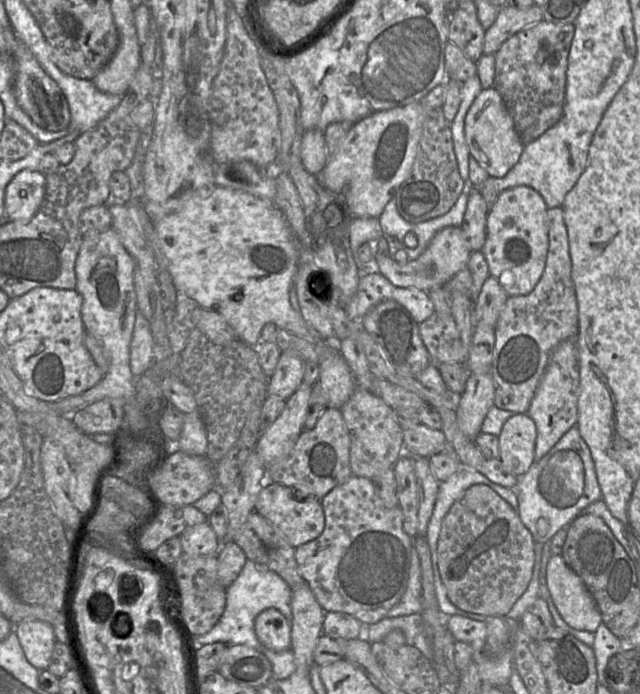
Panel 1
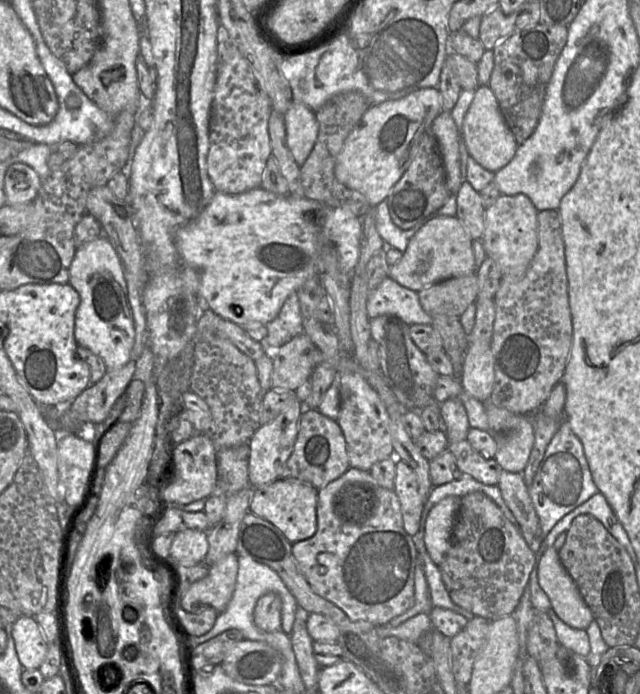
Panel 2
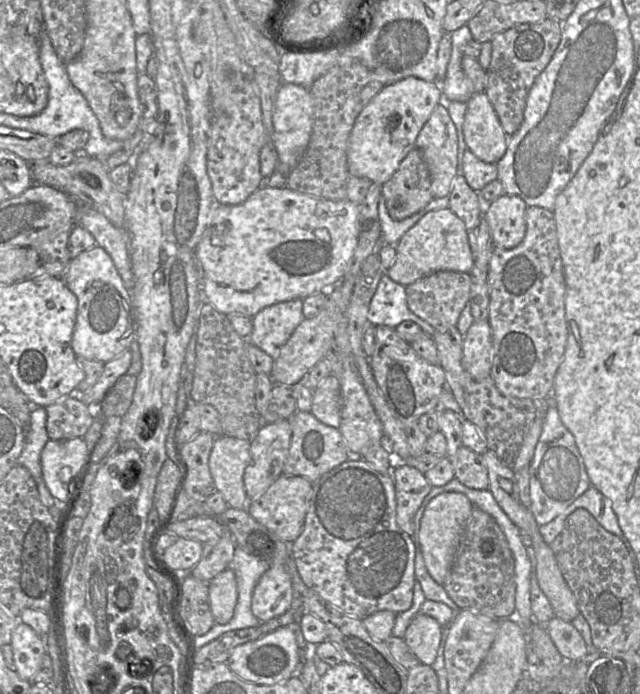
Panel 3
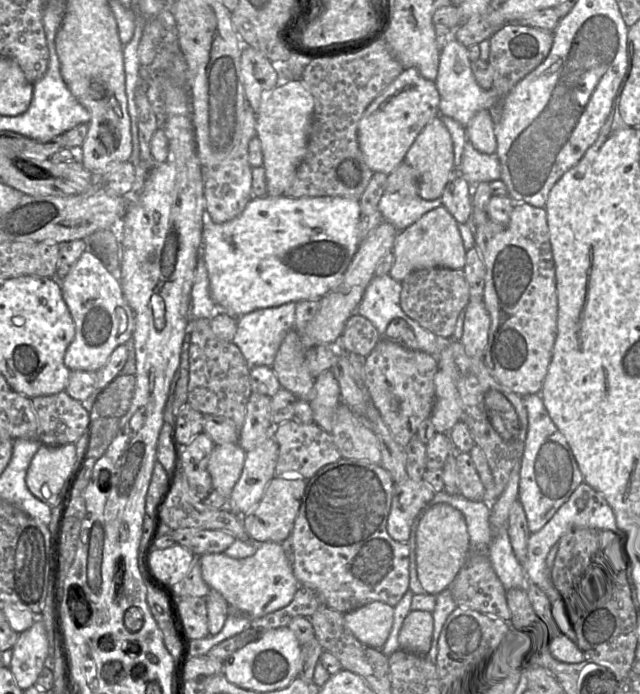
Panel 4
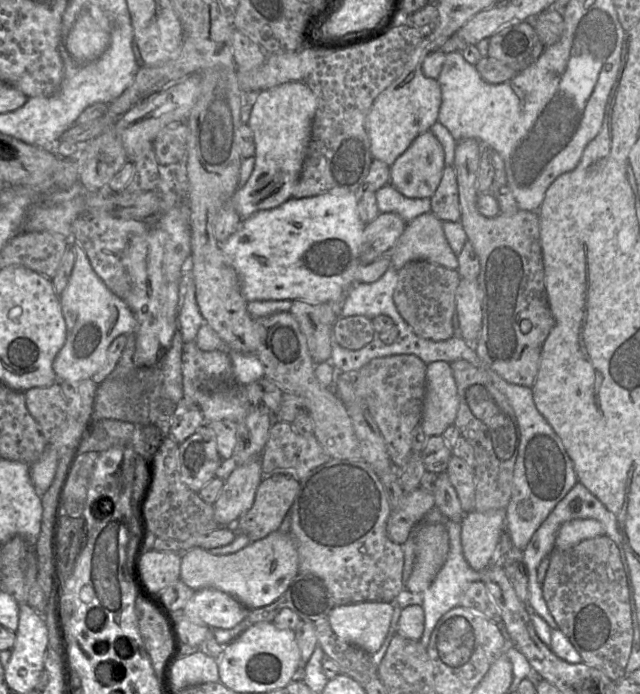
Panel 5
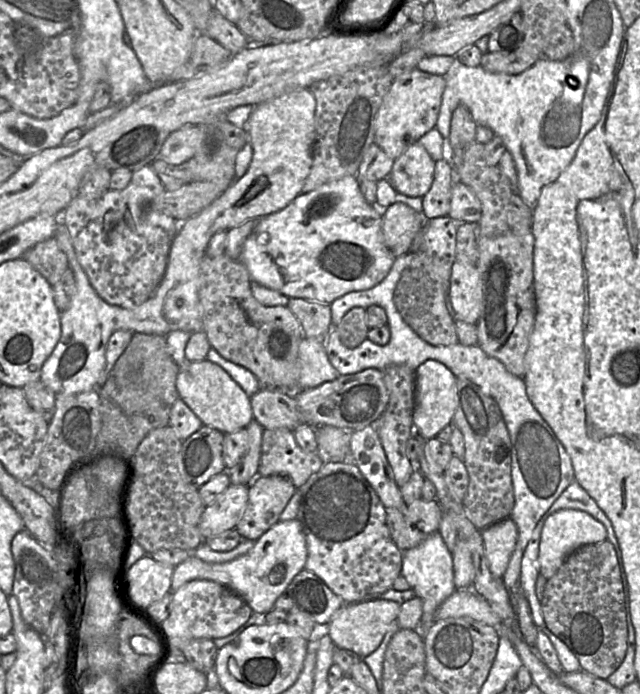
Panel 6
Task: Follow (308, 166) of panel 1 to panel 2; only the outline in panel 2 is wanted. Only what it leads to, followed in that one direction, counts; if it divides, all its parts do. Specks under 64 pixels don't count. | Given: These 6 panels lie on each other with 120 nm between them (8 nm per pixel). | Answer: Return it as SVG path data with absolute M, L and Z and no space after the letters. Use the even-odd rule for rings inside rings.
M293 101L283 115L286 142L296 163L302 166L310 155L317 136L315 112L306 105Z

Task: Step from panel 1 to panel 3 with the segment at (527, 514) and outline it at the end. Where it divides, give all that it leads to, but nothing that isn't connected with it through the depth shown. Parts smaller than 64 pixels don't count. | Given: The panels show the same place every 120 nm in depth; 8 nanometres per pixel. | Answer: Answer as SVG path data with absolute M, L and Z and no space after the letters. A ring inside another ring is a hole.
M551 400L529 465L529 474L529 508L539 526L552 521L591 486L575 438L562 423L560 414Z

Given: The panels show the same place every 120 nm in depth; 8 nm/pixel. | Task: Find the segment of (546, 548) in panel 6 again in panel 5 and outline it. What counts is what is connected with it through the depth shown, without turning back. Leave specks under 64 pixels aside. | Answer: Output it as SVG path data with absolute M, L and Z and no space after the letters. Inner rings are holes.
M574 519L563 523L555 538L555 549L569 548L582 540L604 534L601 523L595 519Z

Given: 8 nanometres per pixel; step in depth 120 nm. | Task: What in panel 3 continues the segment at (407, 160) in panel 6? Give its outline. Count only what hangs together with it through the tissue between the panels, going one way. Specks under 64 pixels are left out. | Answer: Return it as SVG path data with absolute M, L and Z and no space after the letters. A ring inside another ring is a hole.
M441 102L435 107L418 134L415 148L420 151L428 167L432 197L443 198L448 196L453 181L458 175L458 137L456 127L449 116L446 102Z

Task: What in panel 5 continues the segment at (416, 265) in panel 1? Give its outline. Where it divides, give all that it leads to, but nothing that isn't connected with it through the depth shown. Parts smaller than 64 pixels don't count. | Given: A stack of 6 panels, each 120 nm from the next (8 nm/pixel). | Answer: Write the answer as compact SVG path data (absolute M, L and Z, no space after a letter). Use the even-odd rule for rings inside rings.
M431 211L421 214L407 223L391 256L392 266L401 270L407 263L415 260L427 260L449 269L458 269L458 256L452 251L443 231L443 221Z

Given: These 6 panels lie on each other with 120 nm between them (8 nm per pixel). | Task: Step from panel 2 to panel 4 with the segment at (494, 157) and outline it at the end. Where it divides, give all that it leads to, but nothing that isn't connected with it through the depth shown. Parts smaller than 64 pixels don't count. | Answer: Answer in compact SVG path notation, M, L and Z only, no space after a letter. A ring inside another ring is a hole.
M478 111L467 124L466 136L472 146L484 154L496 154L497 142L490 111Z

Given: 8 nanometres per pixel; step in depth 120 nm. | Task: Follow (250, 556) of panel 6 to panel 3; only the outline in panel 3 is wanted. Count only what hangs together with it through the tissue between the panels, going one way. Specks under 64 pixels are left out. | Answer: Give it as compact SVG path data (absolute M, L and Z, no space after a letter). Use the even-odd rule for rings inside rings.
M271 565L254 587L251 610L260 622L267 622L288 611L295 597L286 566Z

